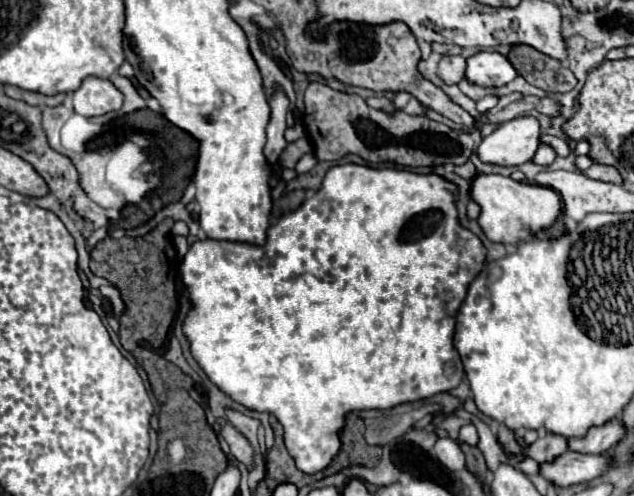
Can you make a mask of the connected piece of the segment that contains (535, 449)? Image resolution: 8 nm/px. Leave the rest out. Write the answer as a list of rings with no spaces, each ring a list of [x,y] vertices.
[[[548,433],[546,437],[538,437],[528,447],[528,451],[524,451],[524,453],[528,457],[532,457],[534,461],[538,461],[538,463],[550,463],[556,457],[560,457],[566,449],[568,449],[568,445],[566,445],[566,439],[564,437],[558,437],[554,433]]]

